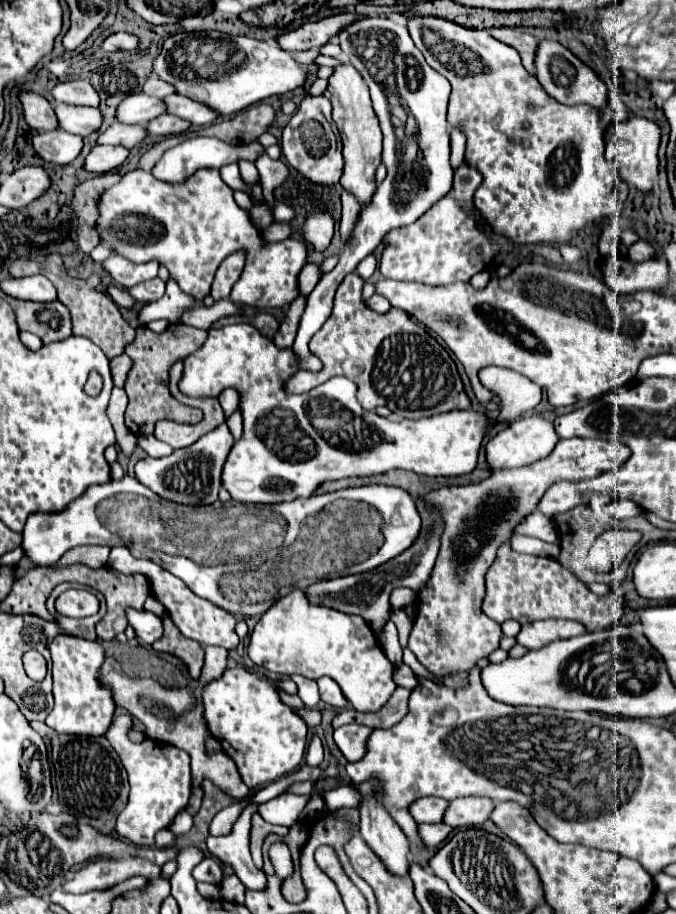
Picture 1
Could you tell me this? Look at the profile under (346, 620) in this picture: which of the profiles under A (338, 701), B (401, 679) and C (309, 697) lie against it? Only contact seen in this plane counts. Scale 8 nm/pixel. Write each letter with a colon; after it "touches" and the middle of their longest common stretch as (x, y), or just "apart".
A: touches (337, 685)
B: touches (393, 678)
C: touches (303, 675)

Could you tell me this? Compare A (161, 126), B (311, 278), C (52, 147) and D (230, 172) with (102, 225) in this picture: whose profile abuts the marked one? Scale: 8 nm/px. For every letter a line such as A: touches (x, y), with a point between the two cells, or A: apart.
A: apart
B: touches (297, 278)
C: apart
D: touches (225, 182)

